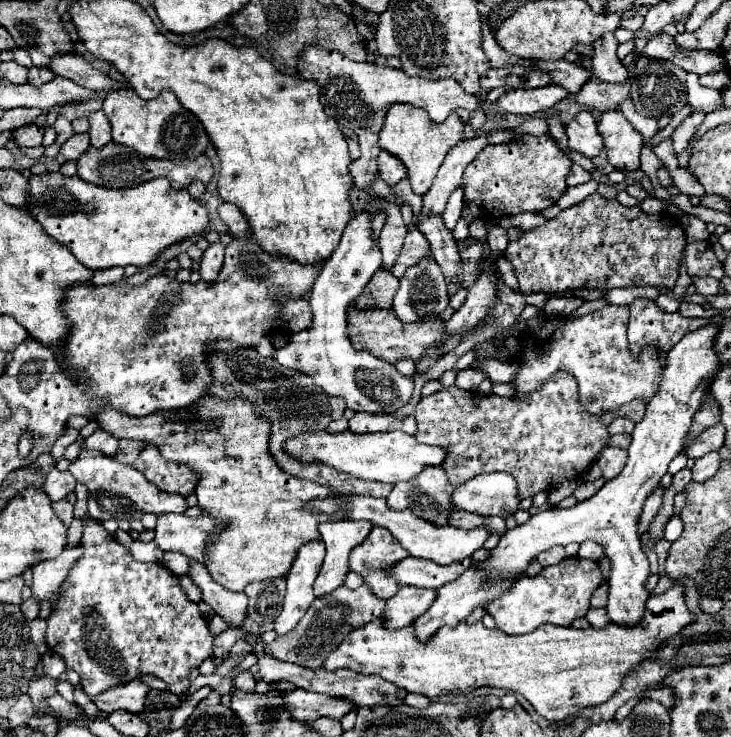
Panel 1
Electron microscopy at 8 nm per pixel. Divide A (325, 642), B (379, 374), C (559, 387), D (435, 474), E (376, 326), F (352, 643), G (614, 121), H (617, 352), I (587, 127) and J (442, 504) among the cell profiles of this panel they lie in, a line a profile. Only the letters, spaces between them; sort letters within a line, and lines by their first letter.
A
B
C
D J
E
F
G
H
I

